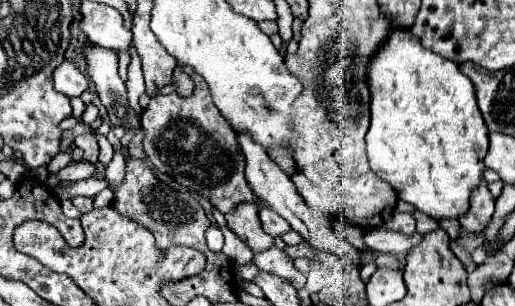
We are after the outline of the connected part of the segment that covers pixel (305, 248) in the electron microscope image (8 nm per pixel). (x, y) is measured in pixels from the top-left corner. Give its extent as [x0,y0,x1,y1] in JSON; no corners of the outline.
[283,241,317,259]

